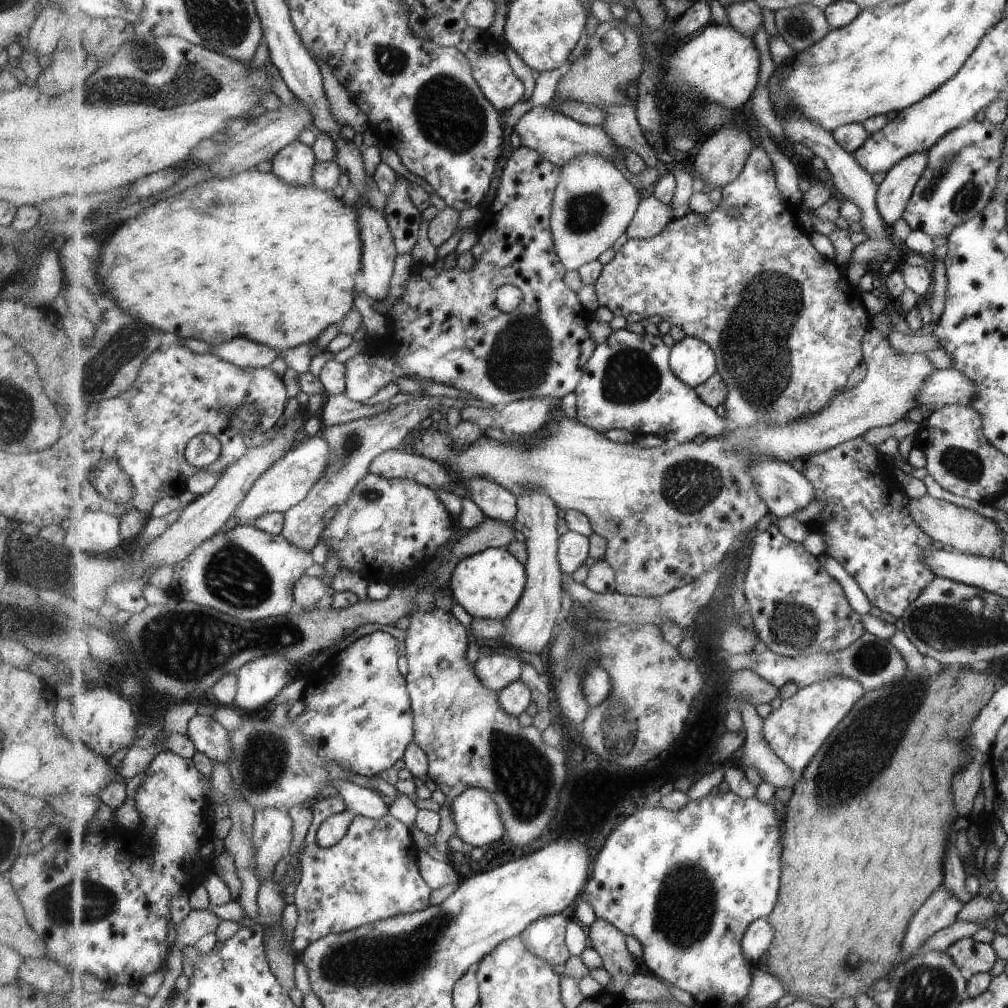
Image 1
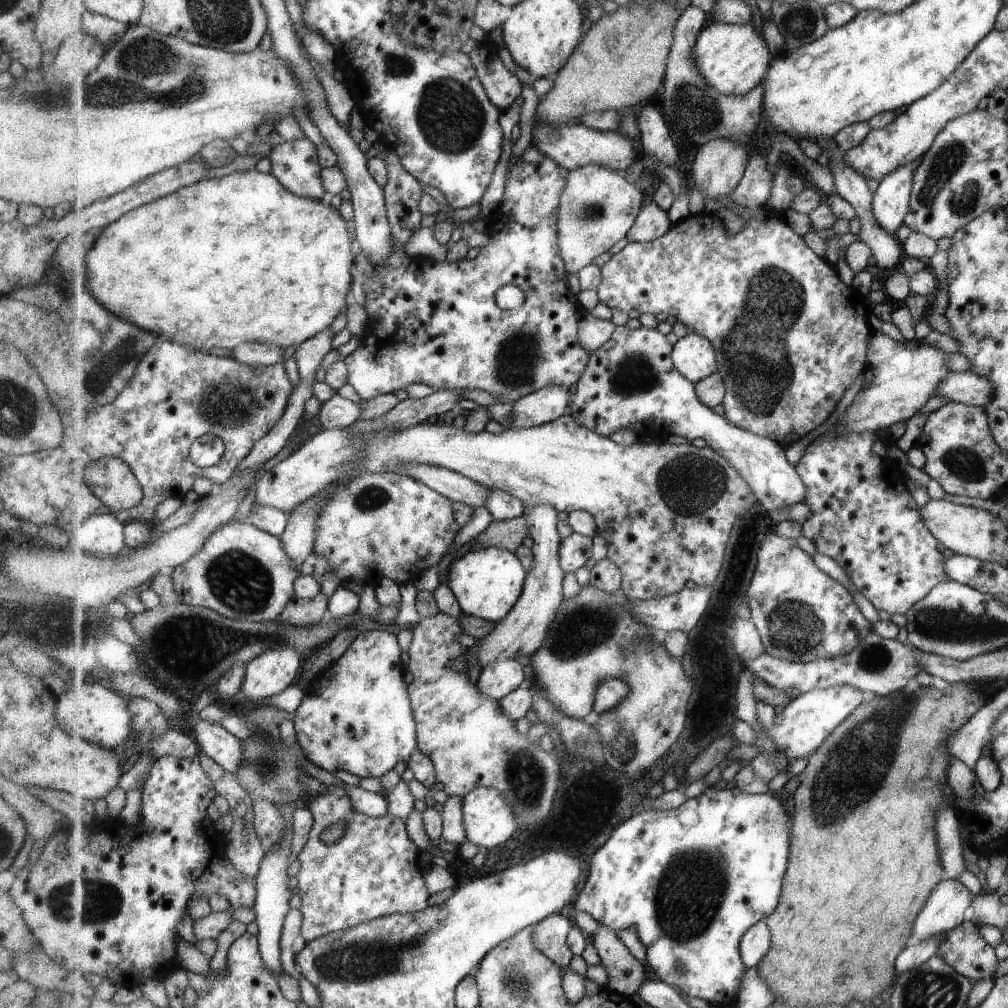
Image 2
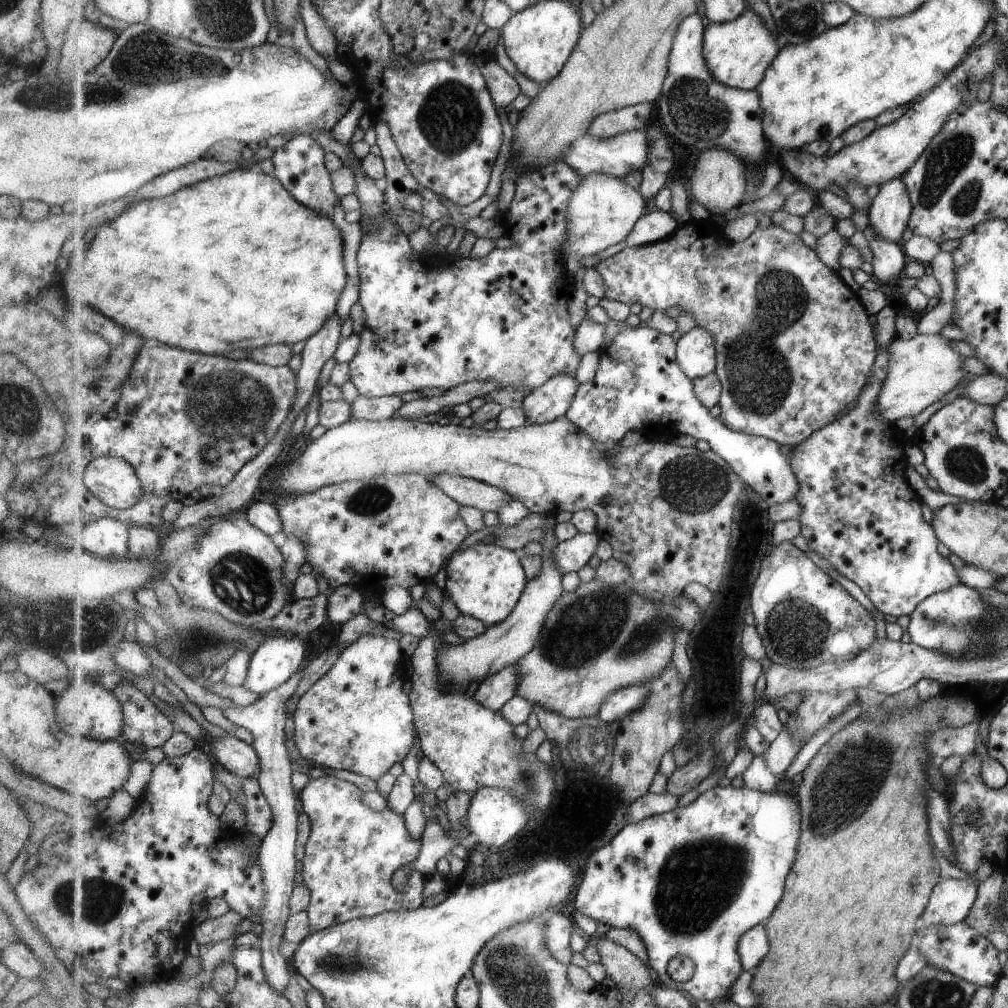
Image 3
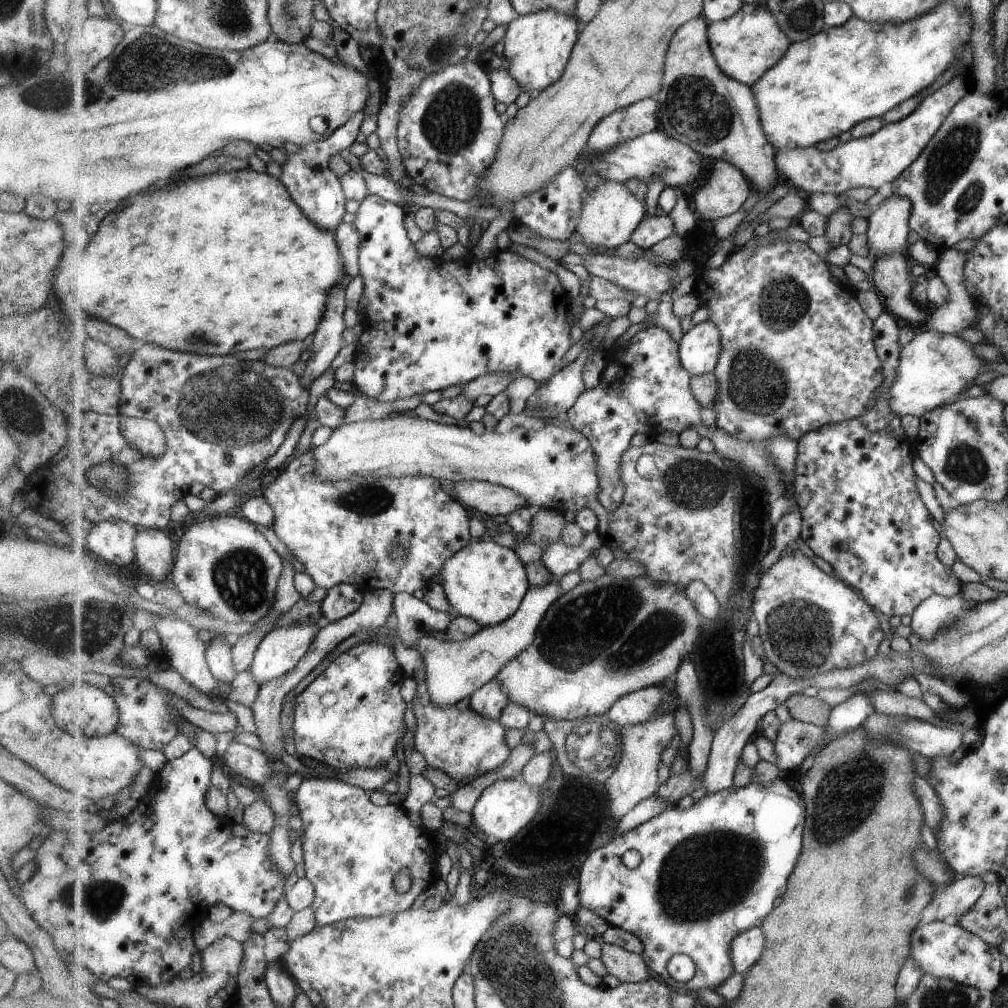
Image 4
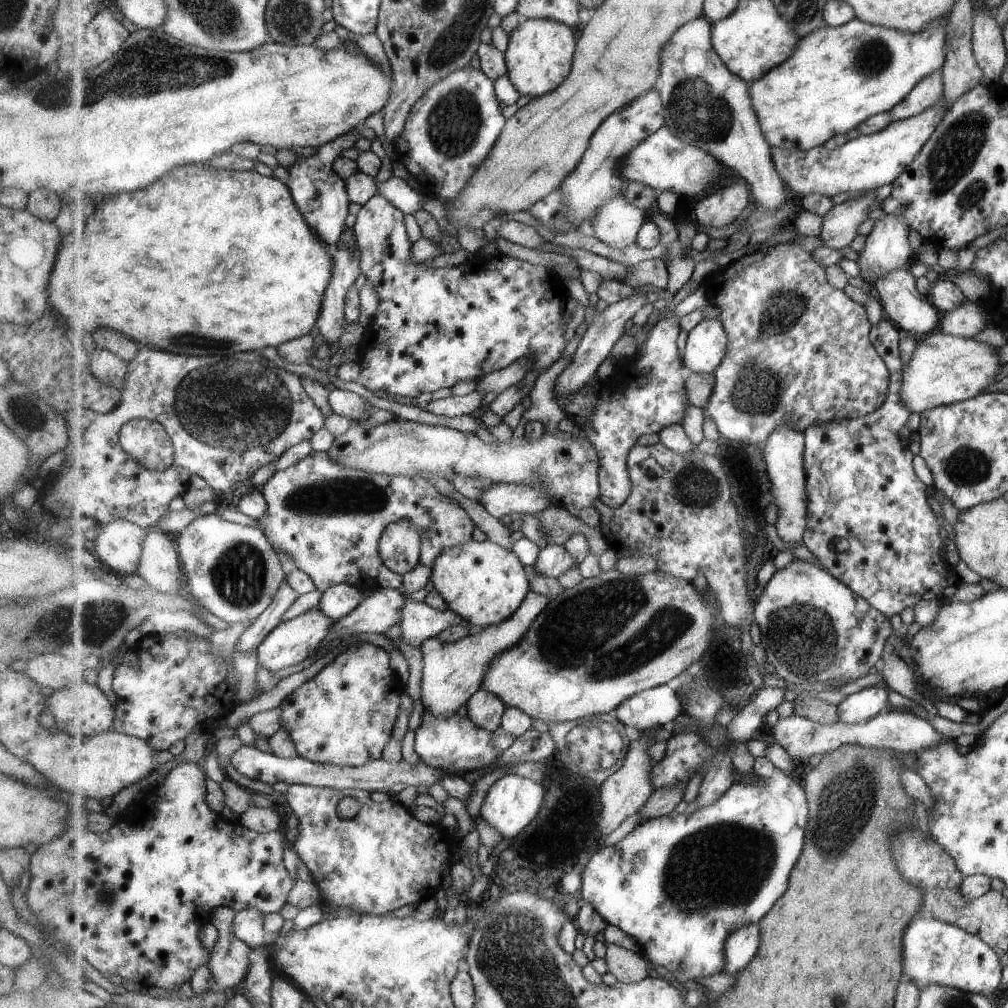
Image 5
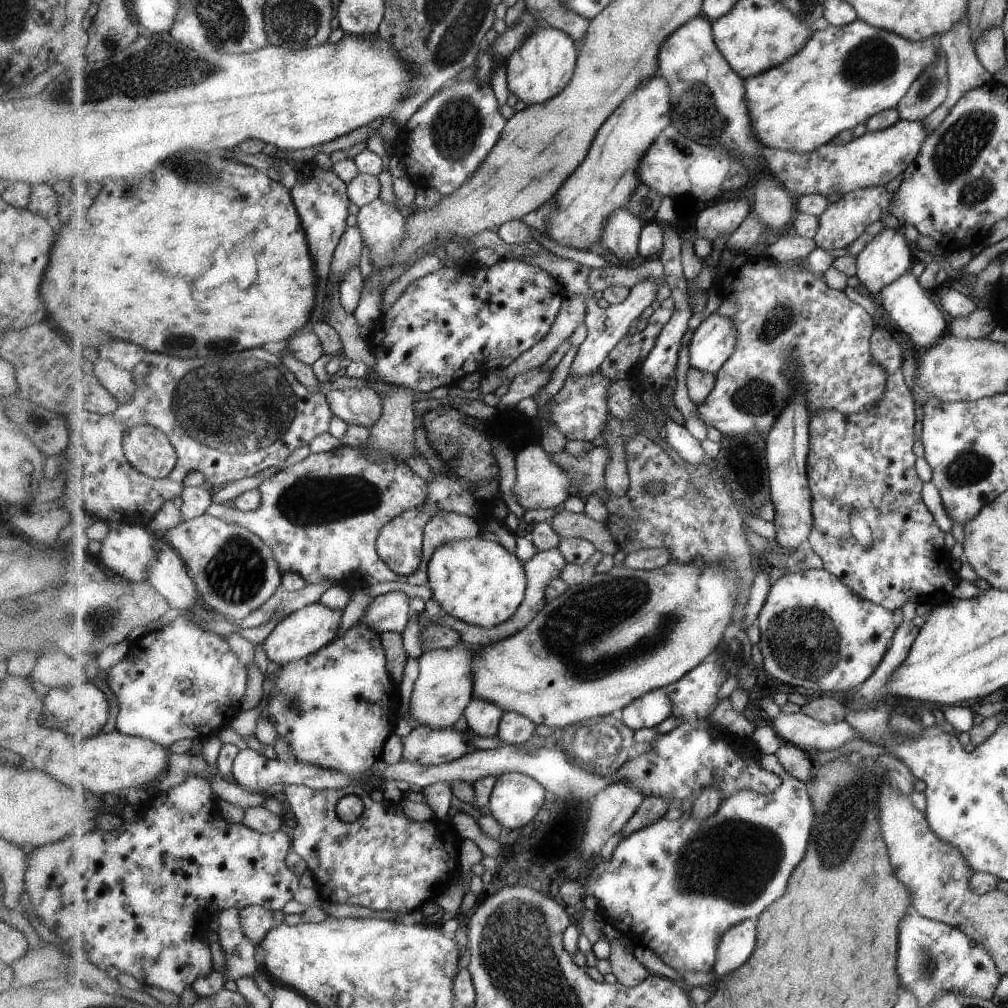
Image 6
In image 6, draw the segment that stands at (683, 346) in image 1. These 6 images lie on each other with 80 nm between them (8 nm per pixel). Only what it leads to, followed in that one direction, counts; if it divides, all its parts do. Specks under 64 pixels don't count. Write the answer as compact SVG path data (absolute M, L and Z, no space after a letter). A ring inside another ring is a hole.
M713 313L694 331L689 344L691 366L717 374L732 358L738 343L736 322Z

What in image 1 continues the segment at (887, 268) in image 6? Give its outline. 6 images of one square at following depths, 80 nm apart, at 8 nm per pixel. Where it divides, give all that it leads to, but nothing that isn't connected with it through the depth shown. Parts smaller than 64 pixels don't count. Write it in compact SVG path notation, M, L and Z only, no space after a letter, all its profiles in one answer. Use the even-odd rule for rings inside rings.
M915 152L889 168L877 186L877 212L888 228L903 215L917 180L927 166L928 152Z

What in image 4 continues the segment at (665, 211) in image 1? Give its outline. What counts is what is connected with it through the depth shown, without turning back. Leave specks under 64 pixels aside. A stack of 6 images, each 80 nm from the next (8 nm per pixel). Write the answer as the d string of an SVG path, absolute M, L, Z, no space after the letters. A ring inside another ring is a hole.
M656 211L643 219L633 233L630 247L651 248L675 232L675 221L668 214Z

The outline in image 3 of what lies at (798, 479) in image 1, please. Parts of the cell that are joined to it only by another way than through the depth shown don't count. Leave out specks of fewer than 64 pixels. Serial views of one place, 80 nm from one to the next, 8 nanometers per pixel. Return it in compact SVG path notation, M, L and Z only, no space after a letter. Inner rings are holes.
M627 325L611 340L607 348L599 352L596 374L593 379L579 386L573 405L566 415L568 420L573 420L578 428L587 432L593 440L597 440L601 448L620 446L619 442L631 430L642 432L647 440L651 441L670 442L676 435L687 435L696 440L707 441L710 449L727 460L744 483L765 498L769 507L795 500L797 492L801 492L801 484L781 444L764 437L733 430L724 424L720 417L711 416L709 408L704 406L697 397L695 381L685 375L677 360L677 344L678 342L675 342L671 336L659 330L646 326L637 328Z

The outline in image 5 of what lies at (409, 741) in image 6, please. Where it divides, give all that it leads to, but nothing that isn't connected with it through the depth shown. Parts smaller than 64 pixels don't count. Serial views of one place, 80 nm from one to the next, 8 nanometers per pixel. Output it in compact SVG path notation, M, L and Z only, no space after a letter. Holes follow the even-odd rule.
M423 710L423 721L415 730L414 752L419 760L430 764L437 769L445 769L447 772L467 774L467 772L483 770L483 768L495 767L496 762L503 752L501 748L493 746L495 736L503 735L504 728L497 731L488 731L481 728L469 716L459 718L457 713L450 717L438 717L431 711Z

